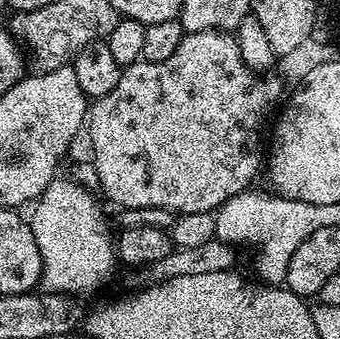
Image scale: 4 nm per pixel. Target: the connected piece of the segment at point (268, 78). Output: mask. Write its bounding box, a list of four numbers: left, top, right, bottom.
[88,29,283,215]

